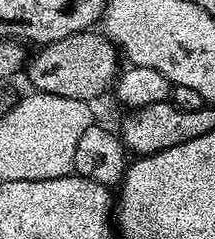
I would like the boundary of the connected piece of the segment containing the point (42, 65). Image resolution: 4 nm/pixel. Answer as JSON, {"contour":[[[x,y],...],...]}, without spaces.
{"contour":[[[95,29],[83,30],[57,42],[41,45],[36,55],[26,62],[26,75],[32,81],[31,89],[50,96],[66,96],[66,100],[82,100],[92,104],[95,98],[111,91],[121,73],[121,55],[111,40]]]}

